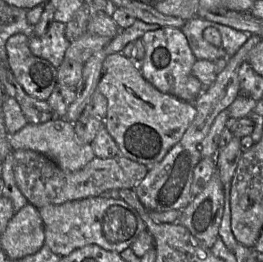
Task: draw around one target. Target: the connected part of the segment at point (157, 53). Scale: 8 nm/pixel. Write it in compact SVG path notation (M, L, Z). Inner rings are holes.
M160 27L146 32L141 40L145 48L145 59L139 70L145 80L164 94L172 95L184 102L194 103L202 93L203 86L192 74L192 67L197 58L182 30L175 27Z

